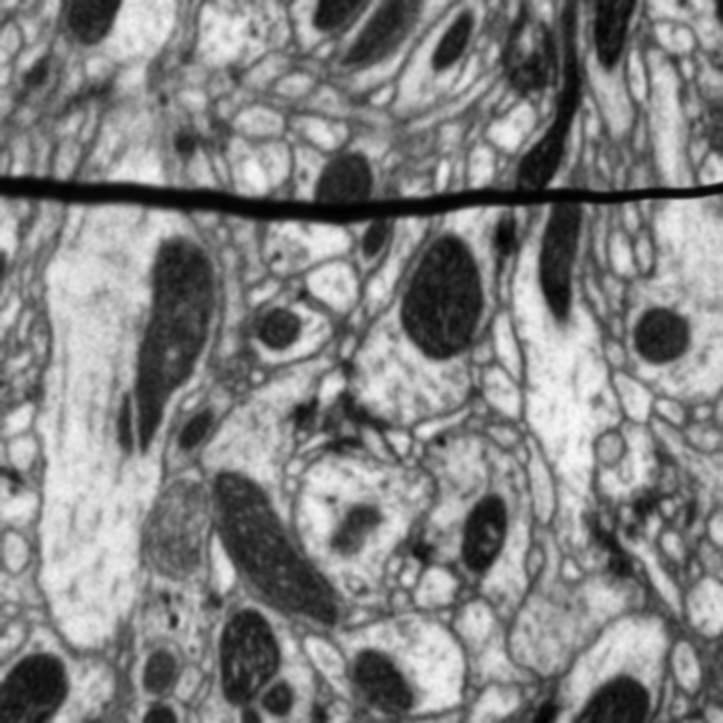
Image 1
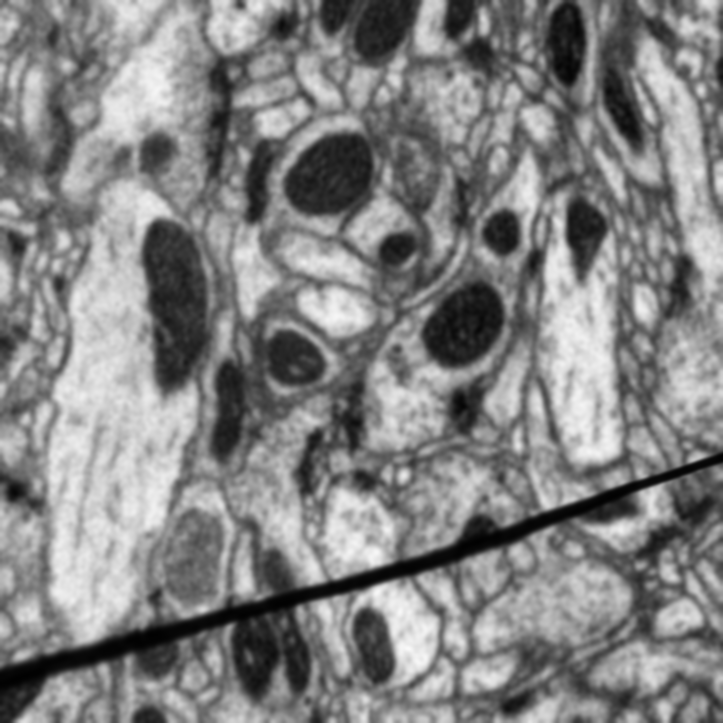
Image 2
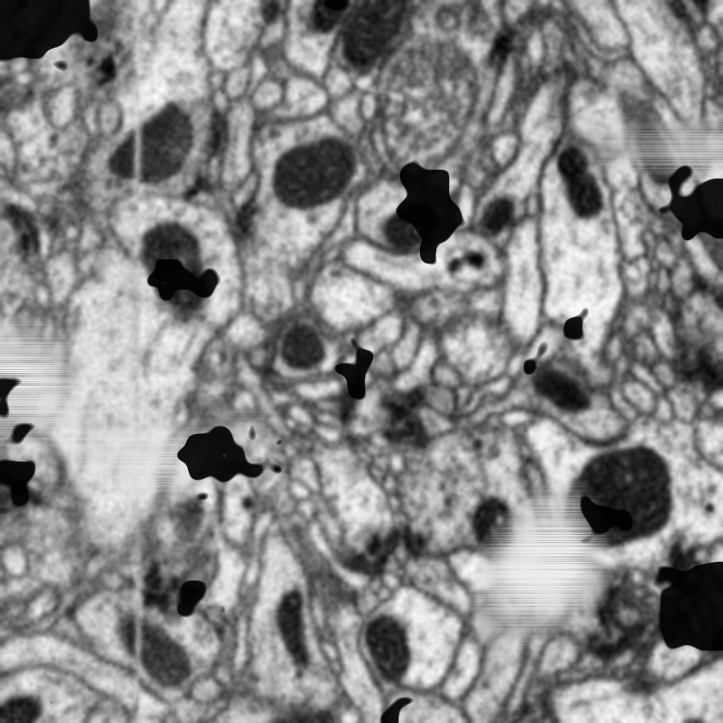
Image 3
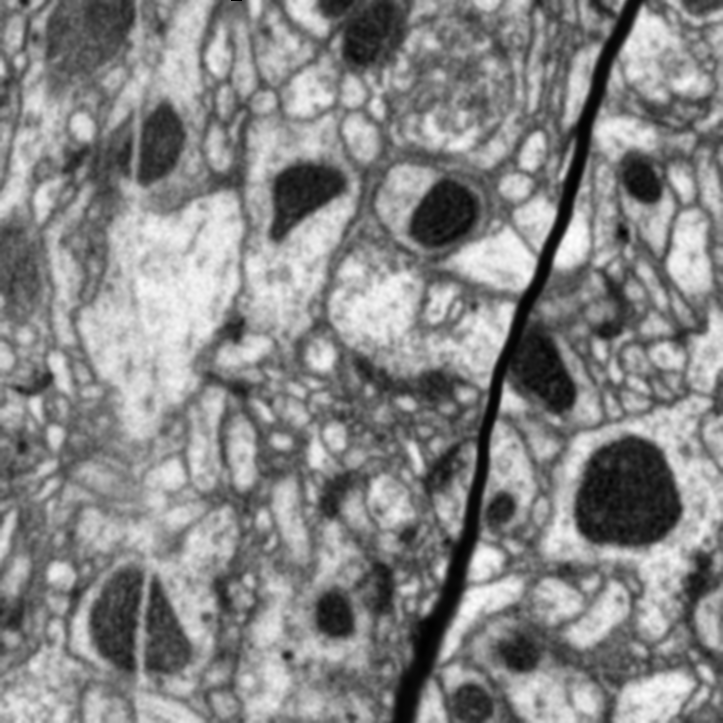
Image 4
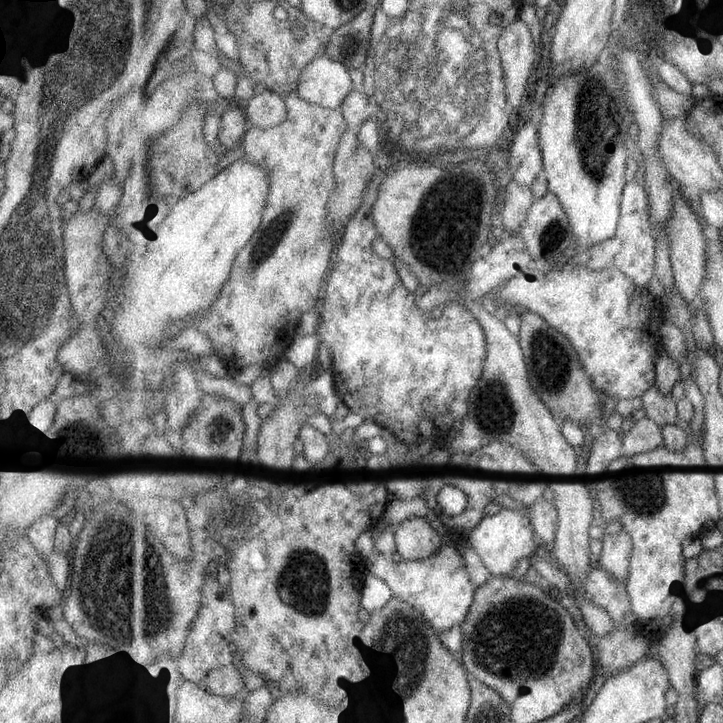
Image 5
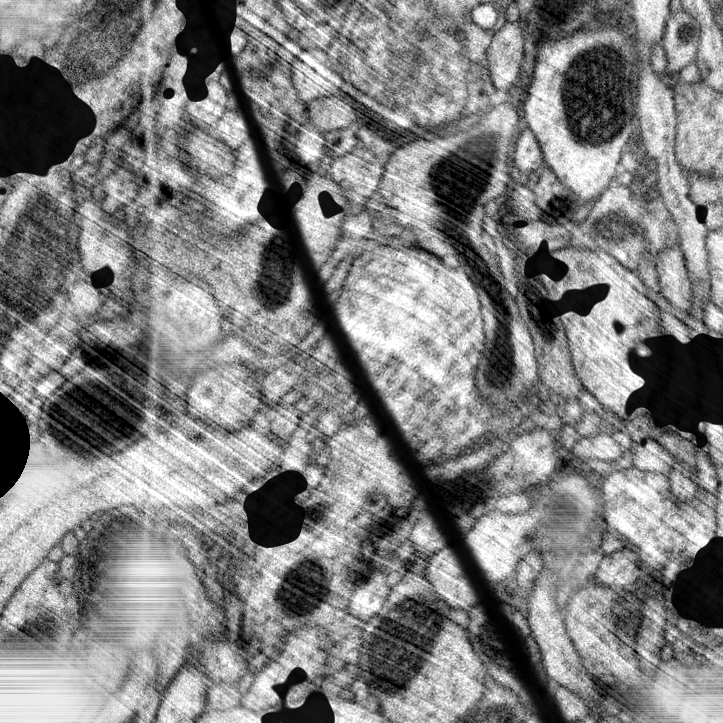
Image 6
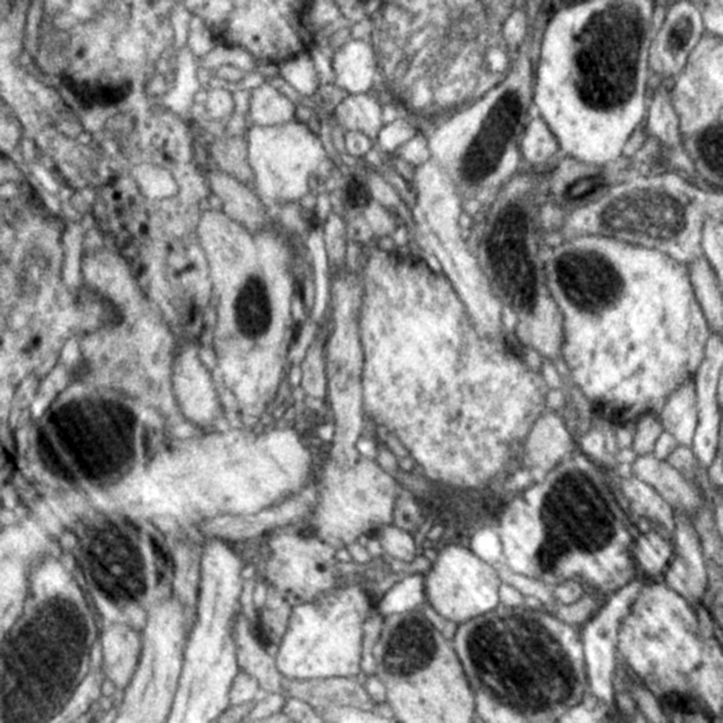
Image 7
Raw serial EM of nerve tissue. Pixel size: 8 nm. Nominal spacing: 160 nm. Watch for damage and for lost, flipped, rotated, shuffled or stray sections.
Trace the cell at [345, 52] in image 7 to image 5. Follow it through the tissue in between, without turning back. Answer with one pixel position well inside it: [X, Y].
[327, 82]

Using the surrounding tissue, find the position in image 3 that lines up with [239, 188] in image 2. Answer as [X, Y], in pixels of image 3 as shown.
[241, 185]

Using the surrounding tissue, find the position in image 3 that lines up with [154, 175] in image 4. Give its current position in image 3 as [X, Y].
[158, 174]

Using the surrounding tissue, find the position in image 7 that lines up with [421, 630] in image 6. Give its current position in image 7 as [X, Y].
[421, 654]

